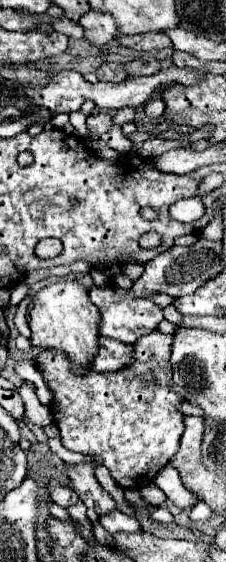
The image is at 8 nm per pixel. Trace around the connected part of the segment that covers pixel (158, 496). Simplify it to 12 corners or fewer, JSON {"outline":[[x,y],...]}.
{"outline":[[157,485],[141,489],[143,499],[159,507],[167,497]]}

